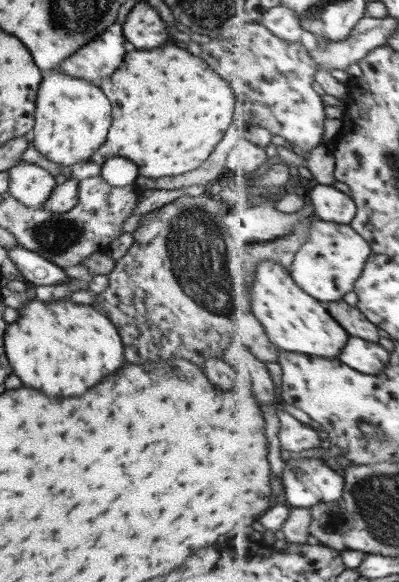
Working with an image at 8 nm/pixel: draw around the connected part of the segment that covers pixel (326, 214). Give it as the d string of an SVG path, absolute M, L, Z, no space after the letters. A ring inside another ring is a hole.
M318 183L309 189L308 201L315 206L316 216L335 223L350 224L358 212L354 199L333 186Z

